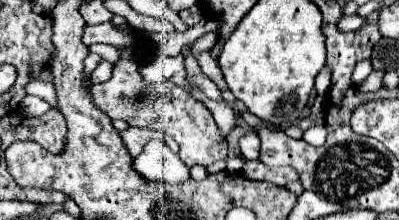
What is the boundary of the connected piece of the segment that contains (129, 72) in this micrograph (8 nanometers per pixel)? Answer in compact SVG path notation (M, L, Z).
M106 21L100 25L84 25L82 41L86 45L110 43L116 47L124 47L122 59L114 65L114 77L110 81L102 83L102 87L92 89L94 103L110 119L124 119L132 127L146 127L146 129L162 131L162 133L170 135L180 145L180 159L188 167L192 167L196 163L206 167L206 165L226 157L226 141L224 141L222 133L218 131L214 117L210 115L210 111L202 103L192 99L186 91L182 91L176 85L168 85L168 83L148 85L142 81L138 67L140 67L140 61L144 61L150 55L146 37L138 35L138 47L136 47L136 35L134 33L124 35L122 31L114 29L114 25L110 21Z

